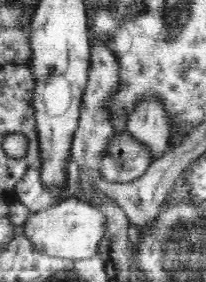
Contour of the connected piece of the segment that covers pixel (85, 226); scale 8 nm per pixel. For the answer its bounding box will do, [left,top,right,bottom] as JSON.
[23,198,105,260]

